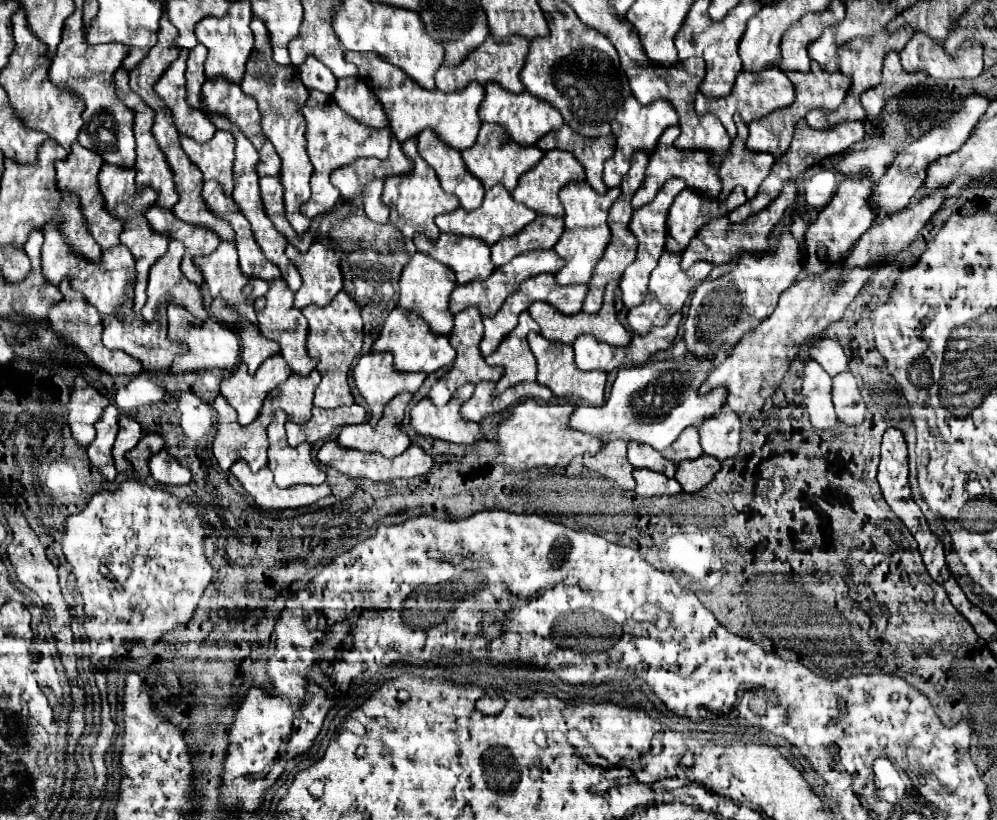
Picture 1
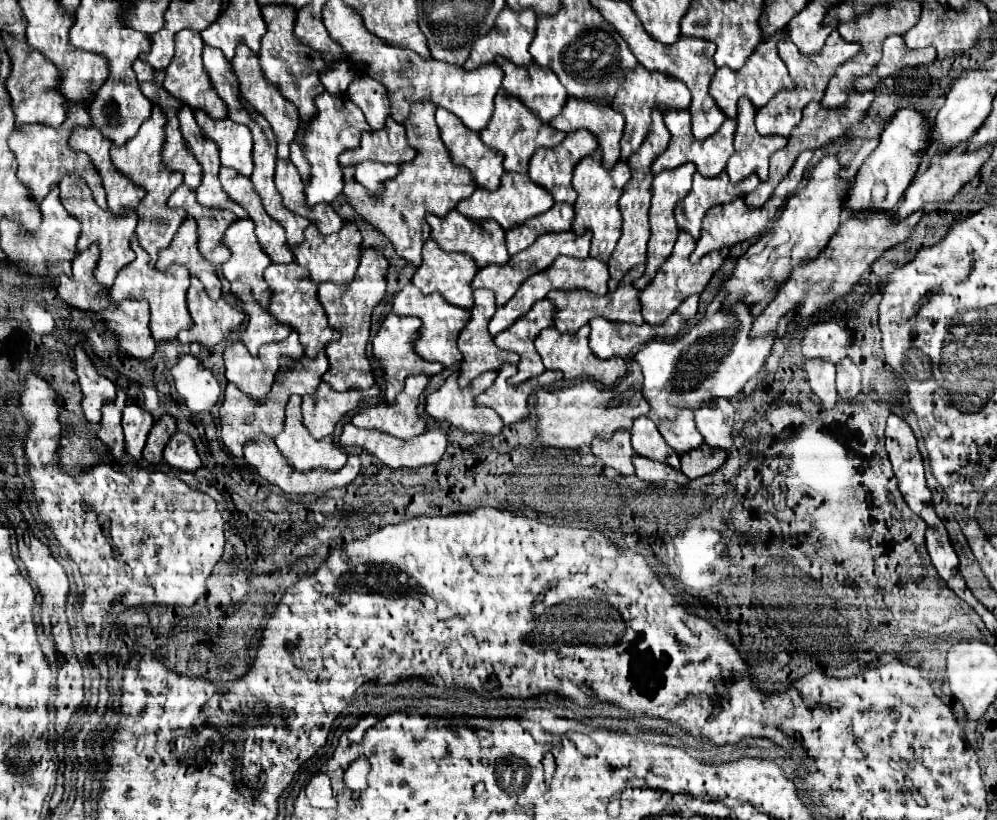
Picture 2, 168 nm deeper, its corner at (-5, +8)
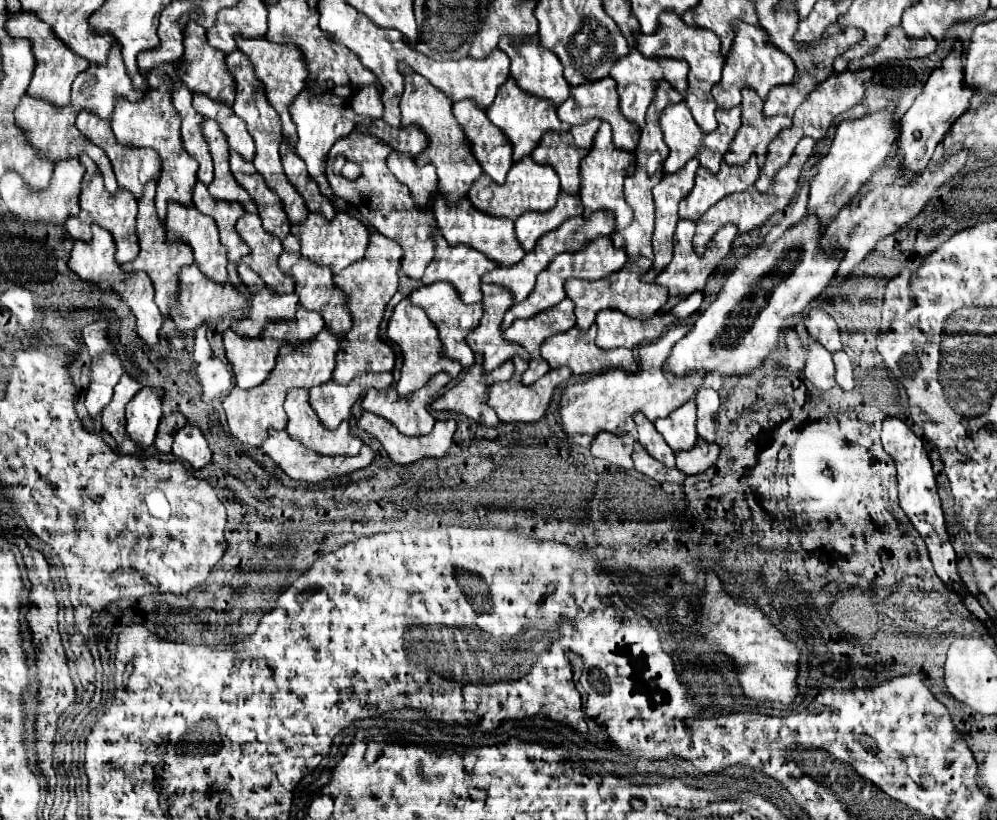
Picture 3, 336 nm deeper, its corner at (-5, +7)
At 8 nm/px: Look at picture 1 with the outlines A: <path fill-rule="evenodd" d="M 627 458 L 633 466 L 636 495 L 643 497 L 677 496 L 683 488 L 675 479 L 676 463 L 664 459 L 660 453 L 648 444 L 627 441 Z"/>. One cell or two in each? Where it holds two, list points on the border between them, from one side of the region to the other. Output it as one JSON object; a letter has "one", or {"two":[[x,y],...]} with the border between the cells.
{"A":{"two":[[635,469],[645,467],[659,471],[667,477],[674,478]]}}

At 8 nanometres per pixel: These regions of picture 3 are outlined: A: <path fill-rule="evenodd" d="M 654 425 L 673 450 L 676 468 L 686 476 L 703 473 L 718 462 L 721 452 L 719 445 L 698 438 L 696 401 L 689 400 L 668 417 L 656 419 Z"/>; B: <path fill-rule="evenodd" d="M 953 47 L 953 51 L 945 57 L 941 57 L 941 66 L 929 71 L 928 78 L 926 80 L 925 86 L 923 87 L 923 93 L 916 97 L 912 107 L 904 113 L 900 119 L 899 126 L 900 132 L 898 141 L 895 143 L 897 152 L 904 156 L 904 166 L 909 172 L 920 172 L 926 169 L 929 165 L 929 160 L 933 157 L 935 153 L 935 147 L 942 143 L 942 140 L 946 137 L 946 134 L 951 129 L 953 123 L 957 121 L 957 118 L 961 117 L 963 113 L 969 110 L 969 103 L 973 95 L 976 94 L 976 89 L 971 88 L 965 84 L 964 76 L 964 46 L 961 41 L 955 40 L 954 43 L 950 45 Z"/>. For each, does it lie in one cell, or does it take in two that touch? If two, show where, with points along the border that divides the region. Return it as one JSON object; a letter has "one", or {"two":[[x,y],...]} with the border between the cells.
{"A":{"two":[[697,437],[690,448],[674,452]]},"B":"one"}

